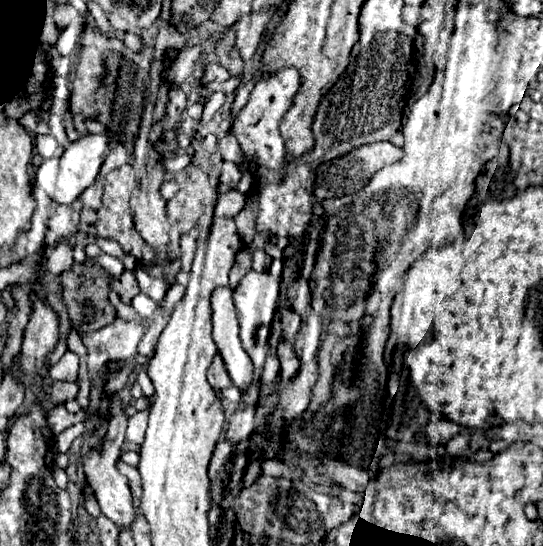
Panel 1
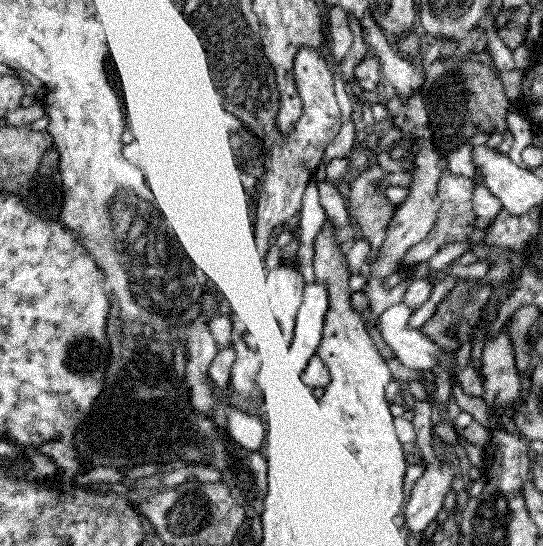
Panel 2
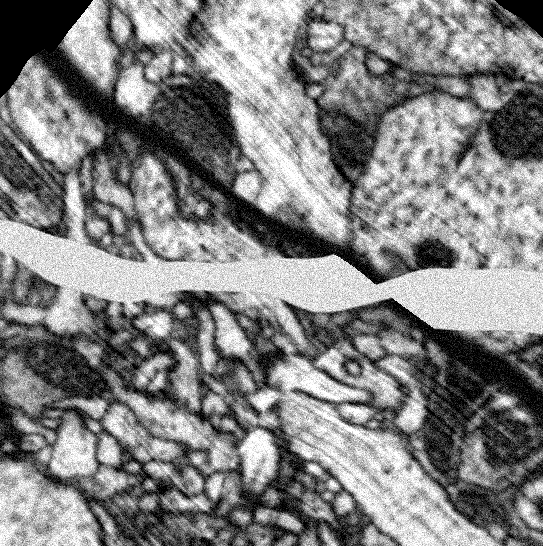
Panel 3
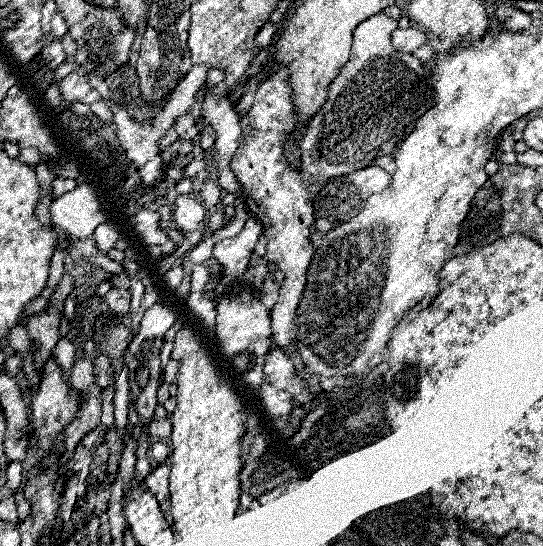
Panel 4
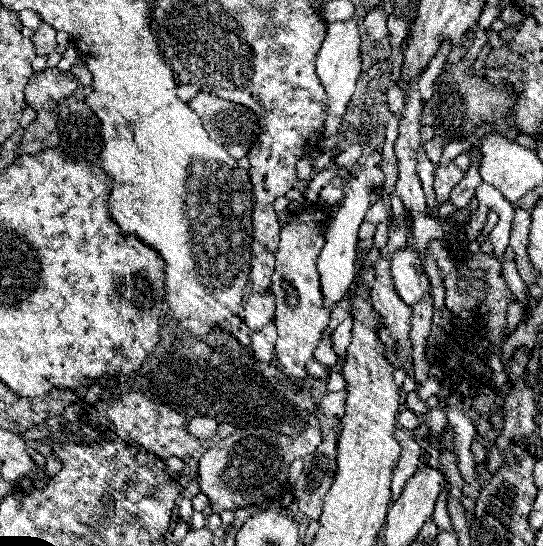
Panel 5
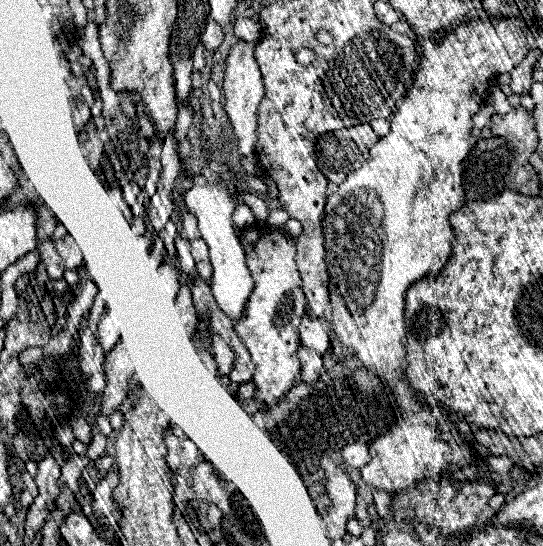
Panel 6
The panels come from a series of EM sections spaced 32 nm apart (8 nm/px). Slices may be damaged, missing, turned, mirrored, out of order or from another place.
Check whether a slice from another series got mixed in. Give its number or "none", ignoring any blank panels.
none

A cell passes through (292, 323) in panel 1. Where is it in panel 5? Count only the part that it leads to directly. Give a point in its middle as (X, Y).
(260, 309)

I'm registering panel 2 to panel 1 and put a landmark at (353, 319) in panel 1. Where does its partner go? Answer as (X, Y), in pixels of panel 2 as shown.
(148, 320)

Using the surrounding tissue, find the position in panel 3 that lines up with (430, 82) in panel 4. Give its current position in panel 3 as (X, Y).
(207, 82)

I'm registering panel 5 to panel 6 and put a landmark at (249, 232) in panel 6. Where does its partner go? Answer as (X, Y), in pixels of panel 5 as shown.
(322, 211)

